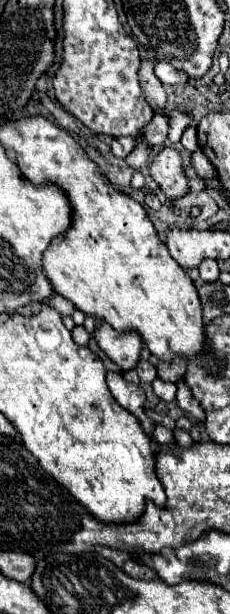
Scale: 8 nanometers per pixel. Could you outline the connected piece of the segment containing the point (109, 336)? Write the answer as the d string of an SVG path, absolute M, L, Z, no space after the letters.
M96 321L96 329L94 329L92 337L96 339L98 347L122 371L130 371L136 367L136 363L140 359L140 349L142 349L142 341L136 333L132 333L132 331L118 333L106 321Z

